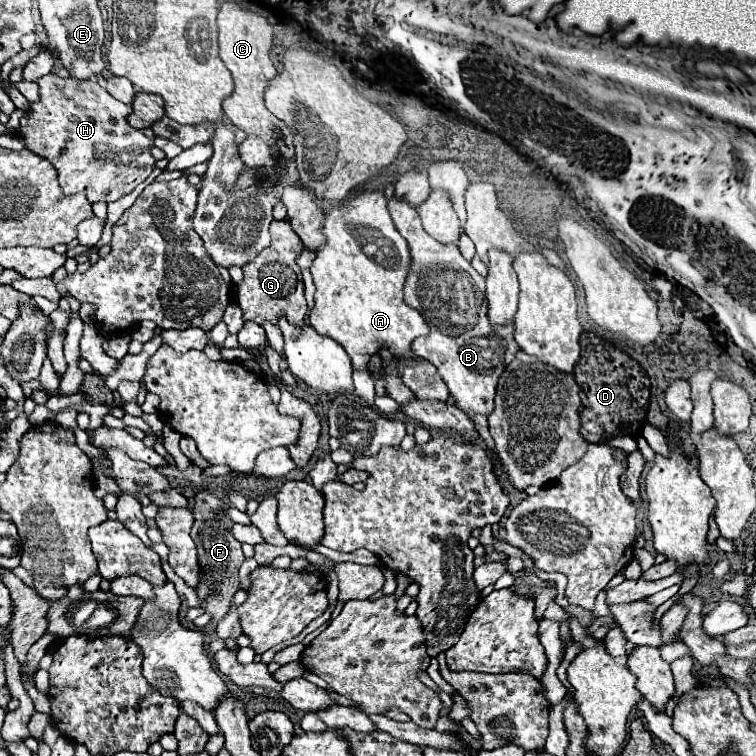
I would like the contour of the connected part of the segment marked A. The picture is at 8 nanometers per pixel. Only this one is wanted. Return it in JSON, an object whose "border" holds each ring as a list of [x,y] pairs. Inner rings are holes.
{"border":[[[361,190],[353,194],[353,198],[347,198],[335,206],[331,206],[325,212],[323,222],[323,236],[325,244],[317,248],[315,260],[311,266],[313,282],[315,282],[315,306],[309,312],[309,324],[323,336],[329,336],[337,340],[345,352],[349,354],[355,368],[367,368],[369,372],[379,372],[381,378],[375,380],[375,392],[379,396],[385,396],[385,370],[393,364],[401,370],[415,360],[413,352],[409,350],[409,344],[423,334],[429,334],[429,326],[425,324],[423,316],[407,306],[403,302],[403,284],[409,270],[409,250],[405,238],[397,232],[393,226],[393,220],[389,218],[387,200],[383,196],[383,190]]]}

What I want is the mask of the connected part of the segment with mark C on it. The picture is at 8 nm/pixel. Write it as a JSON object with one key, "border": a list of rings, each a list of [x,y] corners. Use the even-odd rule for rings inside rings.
{"border":[[[223,2],[217,14],[219,28],[219,56],[233,76],[233,92],[223,100],[225,116],[241,130],[247,132],[247,140],[239,144],[241,160],[247,168],[269,168],[273,166],[273,154],[269,142],[275,142],[279,120],[267,110],[263,92],[269,80],[277,74],[273,62],[269,60],[269,50],[273,44],[271,24],[257,12],[251,12],[237,2]]]}

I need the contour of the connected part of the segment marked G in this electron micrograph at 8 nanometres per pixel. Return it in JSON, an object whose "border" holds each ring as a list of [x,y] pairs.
{"border":[[[273,220],[269,226],[269,234],[271,244],[261,254],[257,254],[257,258],[253,258],[243,266],[245,278],[237,288],[237,302],[243,308],[243,318],[255,324],[263,324],[265,320],[277,324],[277,318],[285,314],[289,322],[303,326],[307,302],[303,296],[301,270],[295,264],[297,256],[301,254],[301,238],[293,232],[291,224],[285,220]]]}

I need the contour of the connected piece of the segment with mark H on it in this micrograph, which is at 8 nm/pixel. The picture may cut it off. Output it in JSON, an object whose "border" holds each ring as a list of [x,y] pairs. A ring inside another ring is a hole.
{"border":[[[47,74],[39,78],[39,100],[29,104],[27,124],[19,128],[19,138],[27,150],[47,158],[59,172],[59,184],[65,194],[85,194],[89,202],[113,202],[135,190],[137,184],[145,182],[155,166],[151,154],[151,138],[141,130],[129,126],[127,116],[133,112],[129,104],[115,100],[103,86],[93,80],[75,80],[71,76],[63,78],[57,74]]]}

